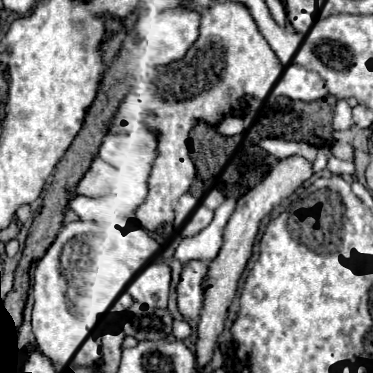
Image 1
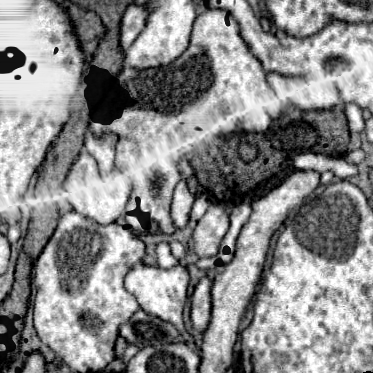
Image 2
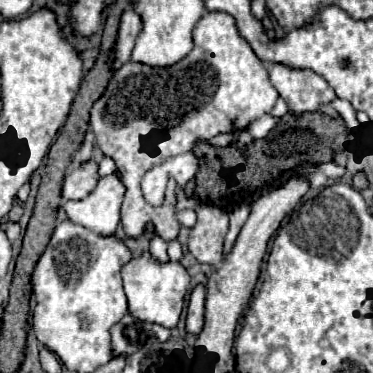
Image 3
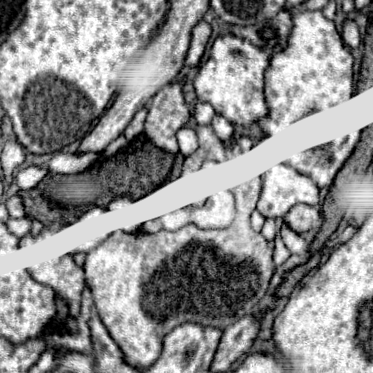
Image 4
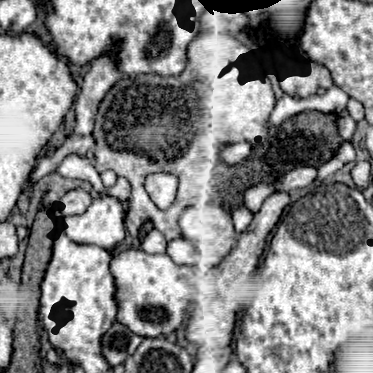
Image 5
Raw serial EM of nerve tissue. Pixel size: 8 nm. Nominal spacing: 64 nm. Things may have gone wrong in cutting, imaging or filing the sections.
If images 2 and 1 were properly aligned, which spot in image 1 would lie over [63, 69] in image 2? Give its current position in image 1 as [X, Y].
[73, 76]

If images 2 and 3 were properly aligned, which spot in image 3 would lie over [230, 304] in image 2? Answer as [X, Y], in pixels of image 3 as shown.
[226, 306]

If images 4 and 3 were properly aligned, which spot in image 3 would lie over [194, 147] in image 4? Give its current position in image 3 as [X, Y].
[179, 214]

